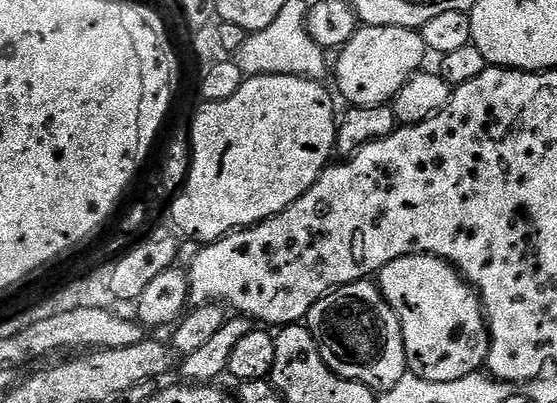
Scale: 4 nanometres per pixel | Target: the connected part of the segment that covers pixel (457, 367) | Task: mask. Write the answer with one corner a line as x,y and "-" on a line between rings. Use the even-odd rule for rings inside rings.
414,253
393,259
393,263
380,269
377,284
401,323
410,373
421,379
429,379
429,383
453,383
453,379
465,379
469,374
484,368
489,348
487,318
483,316
479,294
467,284
455,266
430,253

